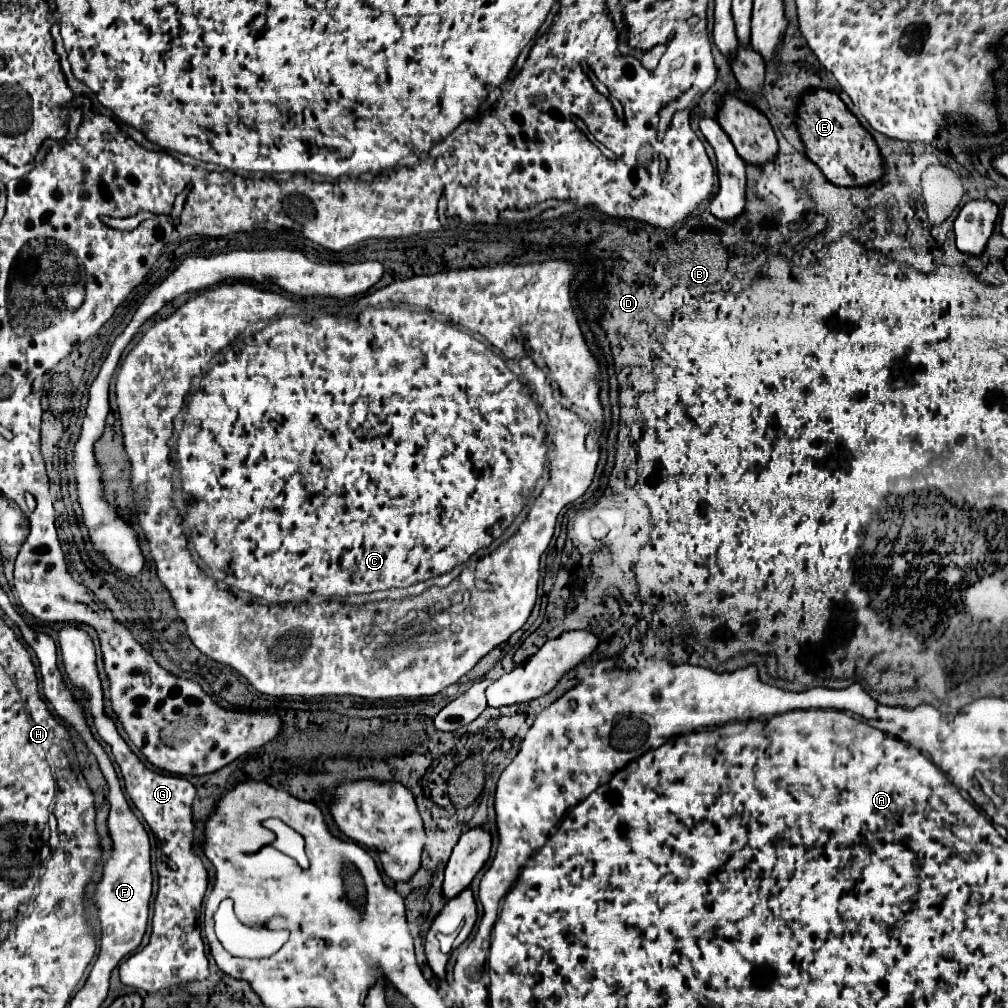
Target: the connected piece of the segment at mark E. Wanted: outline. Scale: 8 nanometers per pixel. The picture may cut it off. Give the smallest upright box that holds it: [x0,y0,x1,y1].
[798,90,884,186]

